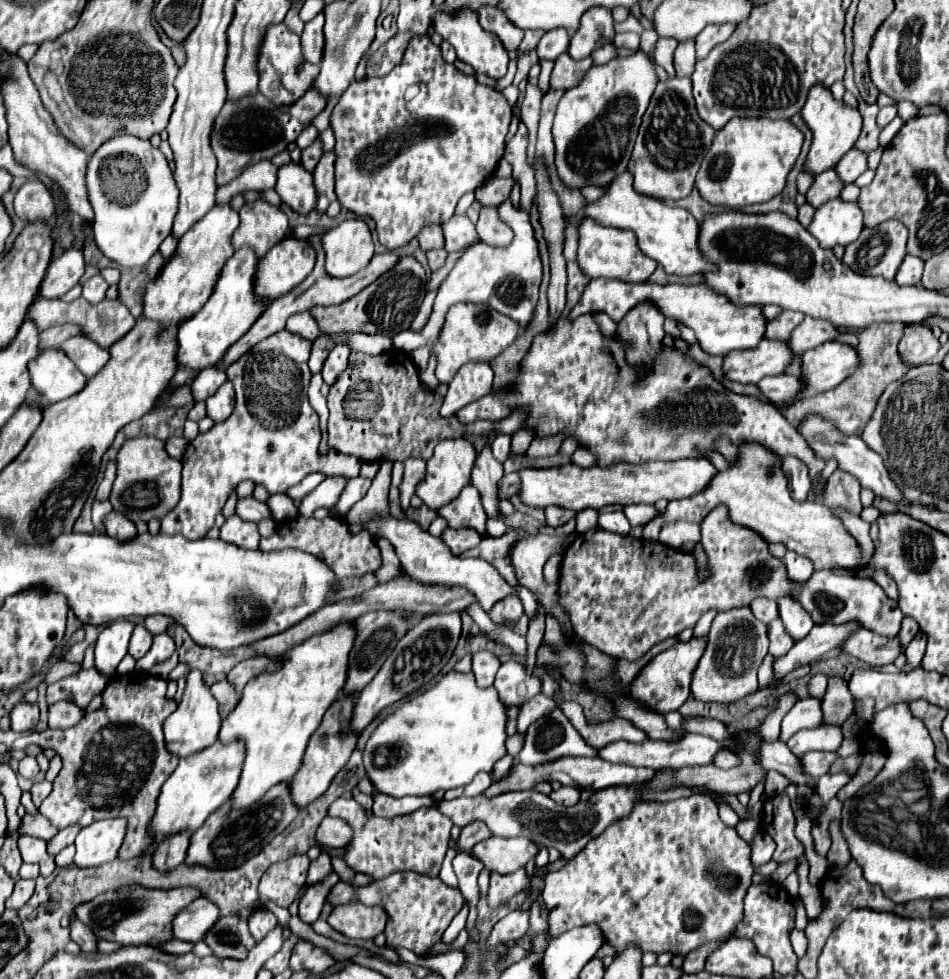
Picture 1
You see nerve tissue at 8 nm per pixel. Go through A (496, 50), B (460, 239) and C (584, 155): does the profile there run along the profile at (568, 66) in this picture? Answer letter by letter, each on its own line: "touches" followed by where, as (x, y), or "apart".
A: apart
B: apart
C: touches (580, 80)

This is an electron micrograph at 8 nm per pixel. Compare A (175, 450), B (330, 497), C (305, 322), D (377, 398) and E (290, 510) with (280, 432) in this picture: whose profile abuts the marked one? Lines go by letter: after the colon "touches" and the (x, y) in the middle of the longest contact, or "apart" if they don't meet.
A: touches (184, 451)
B: touches (337, 474)
C: touches (298, 333)
D: touches (347, 454)
E: touches (277, 493)

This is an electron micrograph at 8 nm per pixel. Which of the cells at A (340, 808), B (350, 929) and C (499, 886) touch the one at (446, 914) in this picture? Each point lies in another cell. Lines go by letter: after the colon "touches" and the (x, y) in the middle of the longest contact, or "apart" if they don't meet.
A: touches (407, 870)
B: touches (374, 905)
C: apart

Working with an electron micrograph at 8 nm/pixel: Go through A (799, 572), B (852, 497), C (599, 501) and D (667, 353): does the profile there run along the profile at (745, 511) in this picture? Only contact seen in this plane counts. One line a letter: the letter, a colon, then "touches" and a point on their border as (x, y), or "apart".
A: touches (805, 555)
B: touches (824, 503)
C: touches (698, 493)
D: touches (762, 446)

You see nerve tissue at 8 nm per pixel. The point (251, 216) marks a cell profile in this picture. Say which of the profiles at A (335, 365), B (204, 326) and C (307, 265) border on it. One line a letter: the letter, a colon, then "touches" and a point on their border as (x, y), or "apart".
A: apart
B: touches (249, 249)
C: touches (272, 246)

